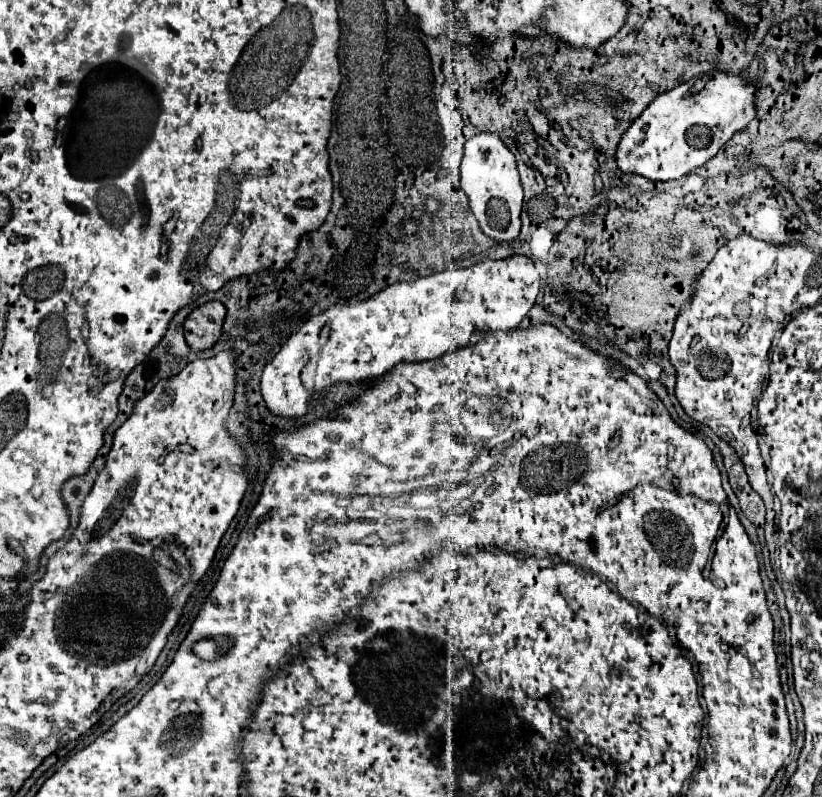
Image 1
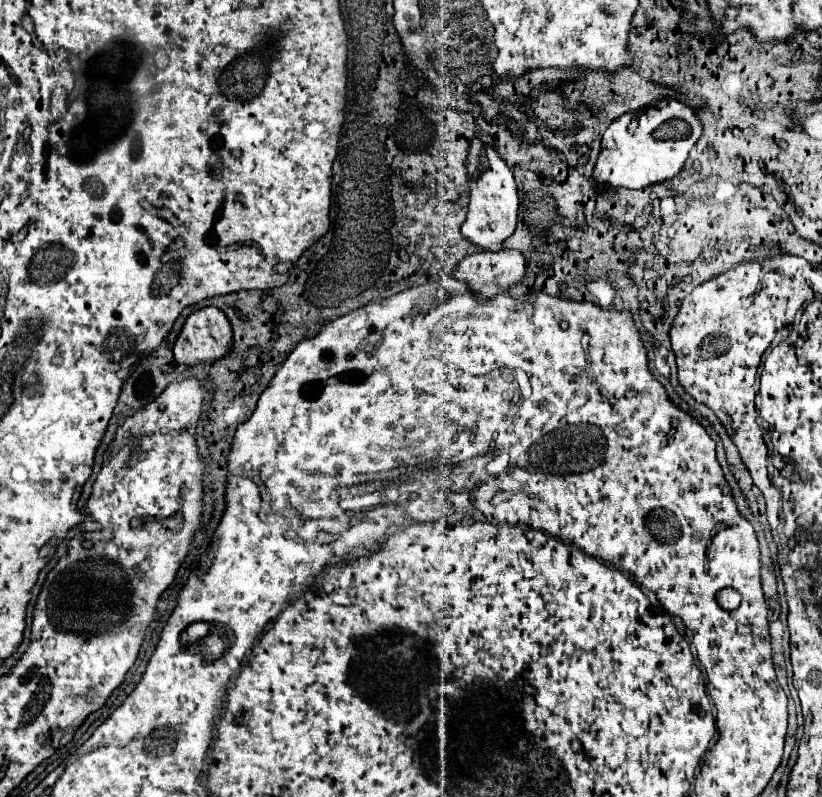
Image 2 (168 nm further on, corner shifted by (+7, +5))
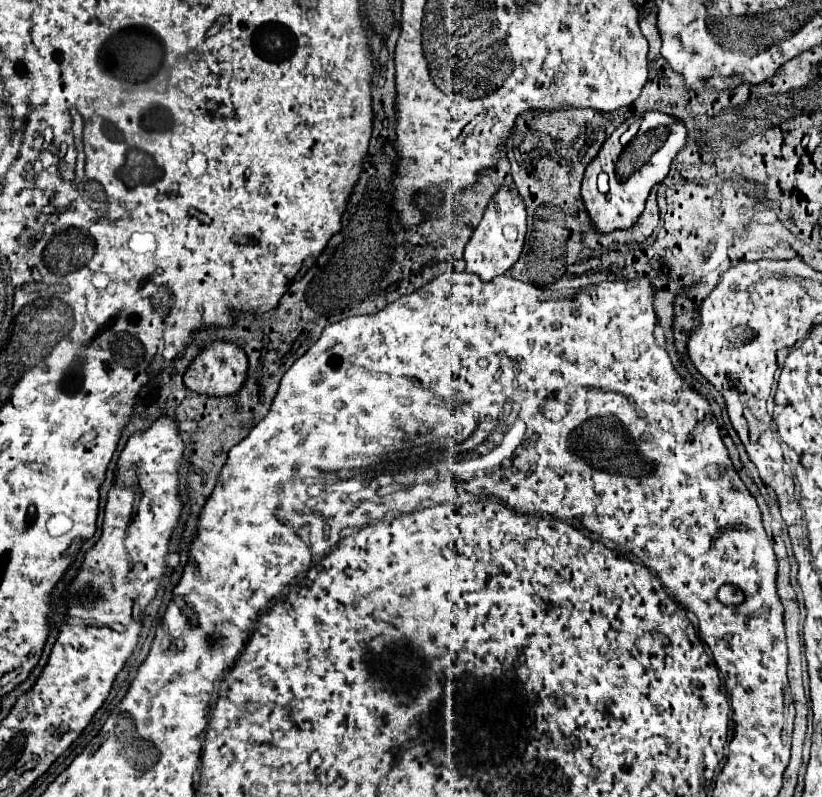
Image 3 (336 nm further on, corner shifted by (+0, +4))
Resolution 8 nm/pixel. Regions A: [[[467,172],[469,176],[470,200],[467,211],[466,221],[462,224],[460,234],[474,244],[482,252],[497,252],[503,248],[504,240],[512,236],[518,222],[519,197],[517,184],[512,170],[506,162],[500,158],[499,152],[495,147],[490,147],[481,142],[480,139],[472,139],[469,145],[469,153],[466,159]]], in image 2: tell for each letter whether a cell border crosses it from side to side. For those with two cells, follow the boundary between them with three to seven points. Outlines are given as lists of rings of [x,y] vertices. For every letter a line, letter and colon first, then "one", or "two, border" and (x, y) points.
A: one

